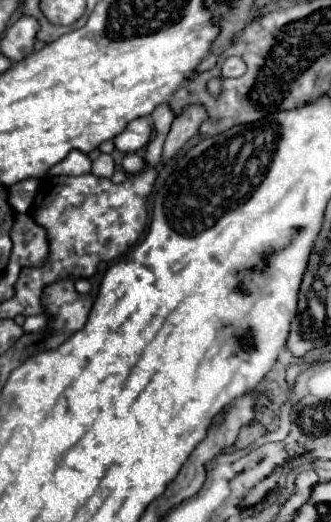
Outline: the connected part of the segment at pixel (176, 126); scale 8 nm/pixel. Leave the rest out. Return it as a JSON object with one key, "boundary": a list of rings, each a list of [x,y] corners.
{"boundary":[[[191,104],[183,108],[179,116],[175,116],[171,130],[167,134],[165,146],[163,146],[163,162],[171,160],[193,136],[197,136],[199,126],[207,120],[207,112],[203,104]]]}

